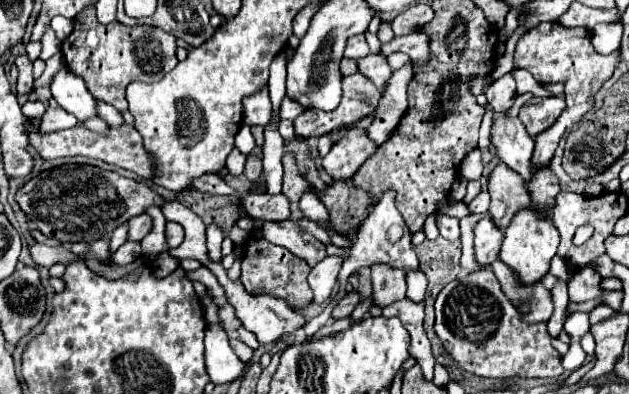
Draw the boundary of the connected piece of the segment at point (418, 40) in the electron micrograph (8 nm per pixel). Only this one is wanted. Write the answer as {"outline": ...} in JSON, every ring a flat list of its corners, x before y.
{"outline":[[414,31,408,33,404,37,394,37,390,43,382,45,382,55,388,57,392,51,402,51,410,57,412,63,426,63,428,55,430,55,430,47,428,47,428,35,424,35,422,31]]}

